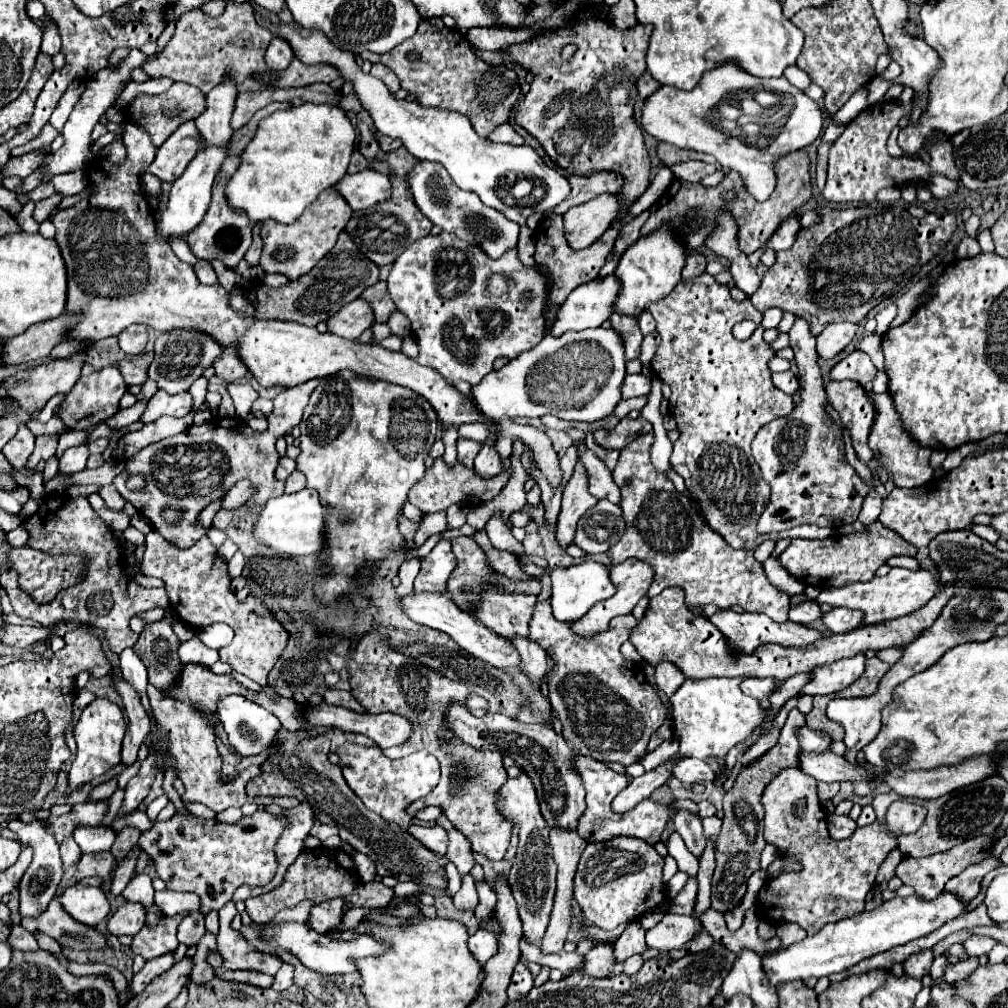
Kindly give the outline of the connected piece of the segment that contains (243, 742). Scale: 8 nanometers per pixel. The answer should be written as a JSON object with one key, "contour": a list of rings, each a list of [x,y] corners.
{"contour":[[[241,696],[221,698],[215,716],[241,756],[261,754],[267,750],[281,728],[281,722],[271,712]]]}

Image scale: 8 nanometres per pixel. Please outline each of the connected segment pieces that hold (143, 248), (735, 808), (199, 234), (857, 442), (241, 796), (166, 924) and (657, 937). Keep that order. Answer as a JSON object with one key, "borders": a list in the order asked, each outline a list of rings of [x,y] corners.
{"borders":[[[[127,122],[127,124],[125,124],[125,134],[123,134],[123,144],[125,144],[125,148],[127,148],[125,162],[123,162],[123,164],[113,164],[113,162],[109,162],[109,160],[95,158],[95,160],[93,160],[93,168],[89,168],[89,172],[87,172],[87,178],[89,178],[89,194],[87,194],[87,198],[83,198],[83,200],[79,200],[79,202],[75,202],[75,204],[73,204],[71,208],[67,208],[67,210],[59,210],[59,212],[55,214],[55,218],[53,218],[53,224],[55,224],[55,228],[57,228],[55,240],[57,240],[57,246],[59,246],[61,254],[63,254],[63,258],[65,258],[67,282],[69,282],[69,286],[67,286],[67,306],[65,306],[65,312],[69,312],[69,314],[83,314],[83,318],[81,318],[77,324],[73,324],[73,326],[67,330],[67,340],[89,340],[89,342],[97,342],[97,340],[103,340],[103,338],[109,338],[109,336],[117,336],[117,334],[121,334],[121,332],[123,332],[127,326],[131,326],[131,324],[145,324],[145,326],[149,326],[149,328],[153,328],[153,330],[159,330],[159,332],[165,332],[165,330],[177,330],[177,328],[183,328],[183,330],[201,330],[201,332],[209,334],[211,338],[217,338],[217,342],[221,342],[221,346],[223,346],[223,348],[235,346],[235,348],[237,348],[237,354],[239,354],[239,358],[241,358],[241,362],[245,364],[245,368],[247,368],[247,370],[249,370],[249,372],[255,376],[255,380],[257,380],[261,386],[265,386],[265,388],[271,388],[271,386],[293,388],[293,386],[303,384],[303,382],[307,382],[307,380],[311,380],[311,378],[325,378],[325,376],[337,374],[339,370],[351,370],[351,372],[361,374],[361,376],[369,376],[369,378],[387,380],[387,382],[391,382],[391,384],[401,384],[401,386],[407,386],[407,388],[415,390],[417,394],[421,394],[423,398],[427,398],[427,400],[429,400],[429,404],[435,408],[437,416],[441,418],[441,426],[443,426],[443,428],[447,428],[447,426],[461,426],[461,424],[467,424],[467,422],[479,422],[479,420],[483,420],[483,422],[491,424],[489,420],[485,420],[485,418],[483,418],[483,416],[481,416],[481,414],[475,410],[473,402],[469,402],[469,400],[467,400],[467,398],[465,398],[461,392],[457,392],[457,390],[455,390],[451,384],[447,384],[447,382],[445,382],[445,378],[441,378],[441,374],[437,374],[433,368],[421,366],[419,362],[415,362],[415,360],[407,358],[403,352],[389,352],[389,350],[381,348],[379,344],[359,344],[359,342],[351,342],[351,340],[345,340],[345,338],[337,338],[335,334],[329,334],[329,332],[319,334],[315,328],[301,326],[301,324],[297,324],[297,322],[281,322],[281,320],[257,320],[255,316],[247,316],[247,314],[241,314],[239,310],[233,310],[233,308],[229,306],[229,292],[225,292],[225,288],[221,288],[219,284],[213,284],[213,286],[203,286],[203,284],[199,284],[199,282],[197,282],[197,278],[195,278],[193,268],[191,268],[189,264],[181,262],[181,260],[179,260],[179,258],[173,254],[173,250],[171,250],[171,246],[169,246],[169,244],[165,244],[161,238],[157,238],[155,214],[153,214],[153,210],[151,210],[151,206],[149,206],[149,202],[147,202],[147,194],[143,192],[143,188],[141,188],[141,184],[139,184],[139,176],[141,176],[141,174],[147,170],[147,166],[153,162],[155,152],[157,152],[157,148],[153,146],[153,142],[151,142],[149,134],[147,134],[145,130],[141,130],[141,128],[139,128],[135,122]]],[[[793,708],[787,716],[787,722],[781,730],[781,738],[775,748],[771,748],[765,756],[761,756],[757,762],[751,766],[743,768],[737,776],[735,786],[725,794],[723,798],[723,826],[719,836],[715,838],[715,874],[713,874],[713,894],[711,894],[711,908],[719,912],[731,912],[737,908],[745,896],[747,890],[747,880],[749,876],[759,870],[759,856],[761,850],[765,848],[763,840],[763,804],[761,804],[761,794],[765,786],[769,784],[769,778],[779,774],[783,768],[789,766],[799,766],[799,752],[801,746],[797,742],[797,730],[799,726],[805,724],[805,714]]],[[[227,156],[221,170],[217,172],[217,182],[213,184],[213,198],[211,198],[211,204],[209,204],[209,210],[205,214],[205,218],[199,222],[197,228],[193,228],[187,236],[187,244],[193,252],[193,256],[197,256],[199,260],[221,260],[227,268],[235,270],[237,264],[243,260],[247,248],[251,246],[251,224],[249,224],[249,218],[245,218],[245,214],[237,214],[229,208],[227,204],[227,198],[225,198],[225,184],[227,180],[233,176],[233,172],[237,170],[237,164],[239,164],[239,156]]],[[[831,380],[829,382],[829,404],[841,414],[843,424],[851,432],[853,448],[861,462],[869,464],[873,452],[867,444],[869,430],[873,428],[873,402],[859,382]]],[[[147,686],[147,698],[151,704],[151,716],[157,724],[157,738],[167,738],[167,746],[161,748],[165,750],[169,756],[165,758],[165,764],[177,770],[177,776],[181,778],[181,782],[185,784],[185,794],[183,800],[185,802],[201,802],[207,808],[221,812],[229,806],[237,806],[241,808],[245,802],[251,802],[253,798],[249,798],[245,794],[245,784],[249,782],[249,778],[257,776],[261,772],[259,766],[251,766],[245,772],[241,772],[233,782],[223,784],[221,776],[219,776],[219,768],[221,768],[221,756],[217,752],[215,746],[215,732],[211,730],[211,726],[201,718],[201,714],[193,712],[193,708],[185,702],[177,702],[175,698],[163,696],[163,692],[159,692],[155,686]]],[[[181,914],[177,916],[163,916],[157,926],[143,926],[137,936],[133,936],[131,950],[133,954],[141,956],[143,960],[153,960],[157,956],[175,952],[179,942],[177,942],[177,926],[183,920]]],[[[665,912],[661,922],[651,930],[647,930],[645,940],[647,940],[647,946],[657,948],[661,952],[669,952],[673,948],[681,948],[683,944],[687,944],[699,928],[701,928],[699,920],[691,916],[677,916],[677,914]]]]}

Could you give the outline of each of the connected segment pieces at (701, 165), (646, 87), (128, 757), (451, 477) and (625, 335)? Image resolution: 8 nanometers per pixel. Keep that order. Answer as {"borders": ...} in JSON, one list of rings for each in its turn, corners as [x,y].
{"borders":[[[[687,160],[687,162],[677,162],[677,164],[669,166],[669,170],[673,172],[675,178],[683,178],[683,180],[689,180],[689,182],[699,182],[701,178],[713,174],[715,166],[711,166],[707,162],[699,162],[699,160]]],[[[641,74],[641,78],[637,80],[637,90],[639,90],[639,96],[645,100],[647,96],[651,96],[661,84],[657,84],[657,80],[653,80],[649,74]]],[[[121,676],[117,678],[115,690],[123,700],[123,708],[129,720],[127,734],[123,740],[123,764],[133,764],[137,760],[137,752],[139,752],[143,738],[149,734],[151,720],[145,708],[141,706],[141,698],[137,698],[137,690],[133,690],[133,686],[129,686]]],[[[437,458],[435,464],[431,468],[427,468],[423,480],[409,492],[409,502],[415,504],[417,508],[421,508],[425,514],[427,512],[439,512],[439,510],[447,510],[453,504],[483,504],[493,500],[503,486],[509,482],[511,478],[511,470],[501,472],[497,478],[477,478],[477,474],[471,468],[465,468],[461,462],[457,462],[455,466],[447,466],[443,458]]],[[[613,312],[609,320],[613,324],[613,330],[617,330],[617,334],[621,334],[621,340],[623,340],[623,346],[625,346],[625,360],[639,358],[639,346],[641,346],[643,334],[639,332],[637,318],[619,316],[619,314]]]]}

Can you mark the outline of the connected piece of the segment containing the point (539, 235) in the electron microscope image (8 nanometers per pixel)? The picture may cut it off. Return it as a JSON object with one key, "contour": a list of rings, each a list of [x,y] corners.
{"contour":[[[563,216],[545,218],[537,226],[537,230],[535,230],[535,264],[539,264],[541,270],[545,270],[545,274],[549,274],[549,278],[553,278],[553,290],[549,290],[549,310],[559,310],[559,306],[565,302],[565,298],[571,294],[571,290],[597,278],[599,270],[605,264],[607,254],[613,250],[617,234],[619,234],[619,230],[611,226],[589,248],[571,250],[563,236]]]}

